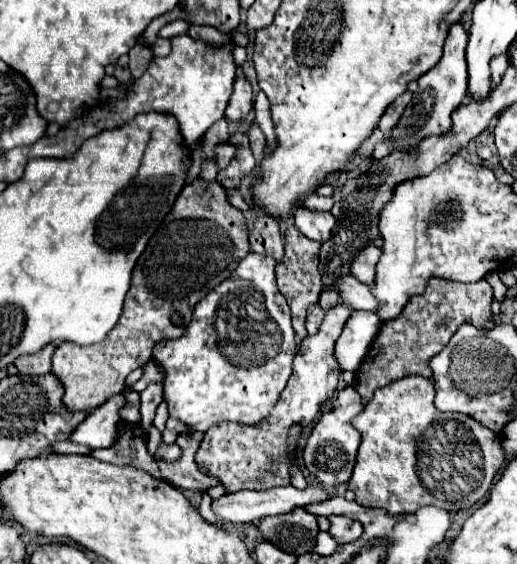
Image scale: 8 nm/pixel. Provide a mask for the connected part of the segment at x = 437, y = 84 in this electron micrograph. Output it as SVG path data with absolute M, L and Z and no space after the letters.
M453 23L449 27L445 47L443 47L443 57L439 63L423 73L417 79L419 91L413 95L411 105L405 109L403 117L399 119L397 127L389 133L395 137L395 149L411 149L415 147L425 135L435 135L441 131L449 129L449 115L467 99L467 61L465 61L465 47L467 47L467 31L463 29L461 23Z

